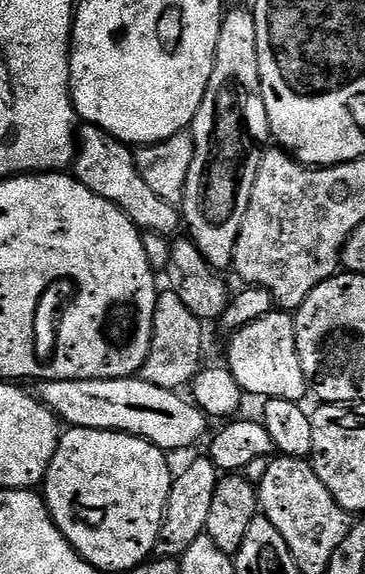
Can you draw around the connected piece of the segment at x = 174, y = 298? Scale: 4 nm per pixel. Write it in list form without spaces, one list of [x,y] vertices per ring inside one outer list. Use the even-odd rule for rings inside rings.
[[[172,288],[162,289],[157,296],[155,320],[153,321],[153,343],[149,359],[143,364],[139,377],[155,388],[184,391],[193,379],[201,373],[205,358],[205,330],[200,318],[194,316],[191,308]],[[202,361],[202,362],[201,362]]]

